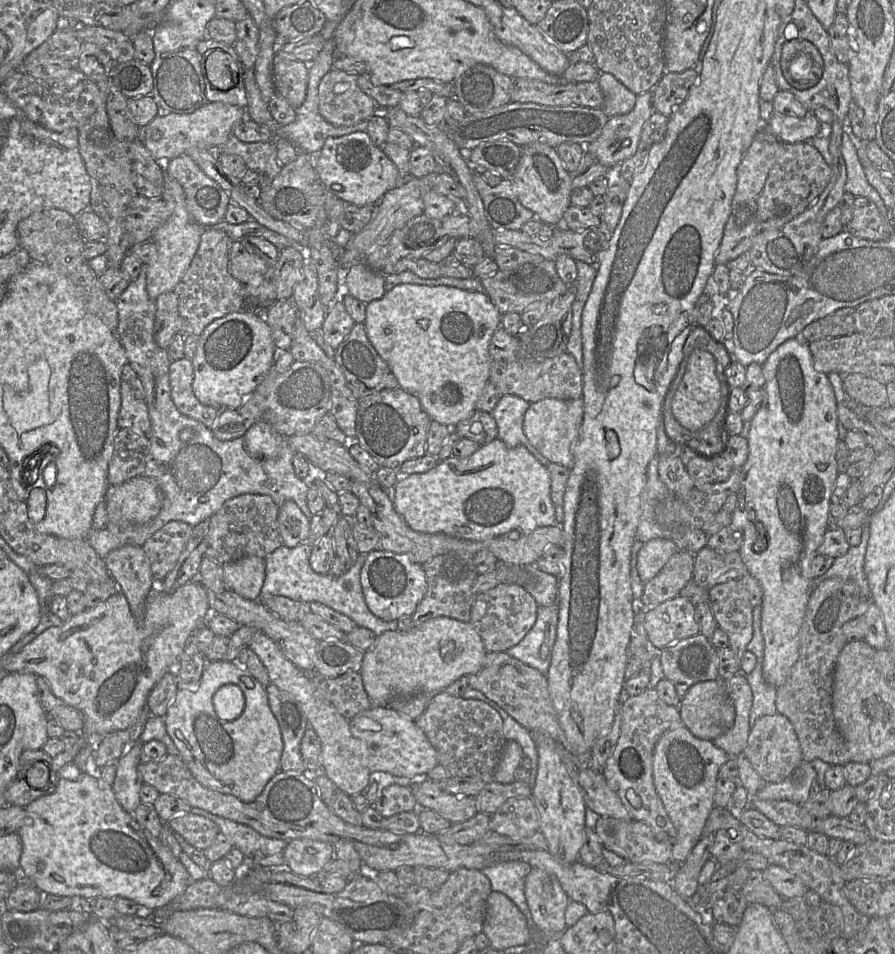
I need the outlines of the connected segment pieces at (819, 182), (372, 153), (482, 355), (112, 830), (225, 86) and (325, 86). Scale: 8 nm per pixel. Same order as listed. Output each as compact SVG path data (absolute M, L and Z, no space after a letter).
M810 142L782 143L757 198L759 230L780 228L810 207L827 186L831 168Z
M359 131L359 132L350 133L341 137L327 138L321 149L321 152L317 155L317 157L315 157L314 161L315 161L315 169L318 173L318 176L323 186L337 198L356 206L377 205L377 203L381 200L381 198L384 196L385 193L397 187L402 181L402 178L395 164L384 154L382 147L377 147L373 144L369 135L366 132Z
M400 284L366 306L364 326L367 337L380 357L388 364L400 388L416 396L431 420L452 429L469 419L490 379L489 345L502 314L486 293L450 286Z
M82 773L75 779L60 777L54 793L31 802L25 811L25 824L17 831L22 842L18 872L41 893L73 899L123 897L135 901L143 912L153 912L169 906L191 882L180 859L123 809L112 787L104 786L97 773Z
M213 51L208 55L205 70L210 84L217 90L228 91L238 82L236 64L222 51Z
M330 70L318 86L319 113L336 127L369 120L381 112L374 100L357 84L357 74Z

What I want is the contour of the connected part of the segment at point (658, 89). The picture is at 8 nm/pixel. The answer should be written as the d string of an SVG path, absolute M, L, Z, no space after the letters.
M693 68L683 72L664 73L652 90L654 111L670 118L674 110L687 98L698 75Z

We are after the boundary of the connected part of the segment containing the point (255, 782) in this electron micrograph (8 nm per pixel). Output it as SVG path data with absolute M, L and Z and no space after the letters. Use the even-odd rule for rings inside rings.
M206 662L198 685L194 688L178 688L163 720L187 768L198 782L210 790L230 794L250 803L280 770L283 737L269 706L266 687L234 662ZM243 677L251 678L254 683L252 689L245 686ZM227 684L237 685L245 697L242 714L232 721L221 720L212 702L216 691Z

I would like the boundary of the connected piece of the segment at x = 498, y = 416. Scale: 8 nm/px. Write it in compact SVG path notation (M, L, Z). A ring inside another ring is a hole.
M502 395L491 412L497 424L497 439L508 447L524 446L533 455L541 455L523 431L524 414L530 402L515 395Z

